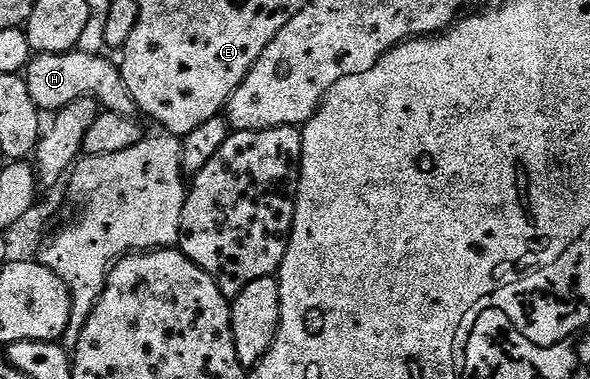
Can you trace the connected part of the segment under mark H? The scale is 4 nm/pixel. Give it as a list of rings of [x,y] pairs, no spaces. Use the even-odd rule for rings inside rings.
[[[80,51],[41,53],[29,61],[26,79],[31,97],[34,98],[36,104],[43,111],[56,112],[78,97],[93,96],[105,111],[128,119],[137,117],[139,108],[126,87],[119,67],[102,56]]]

